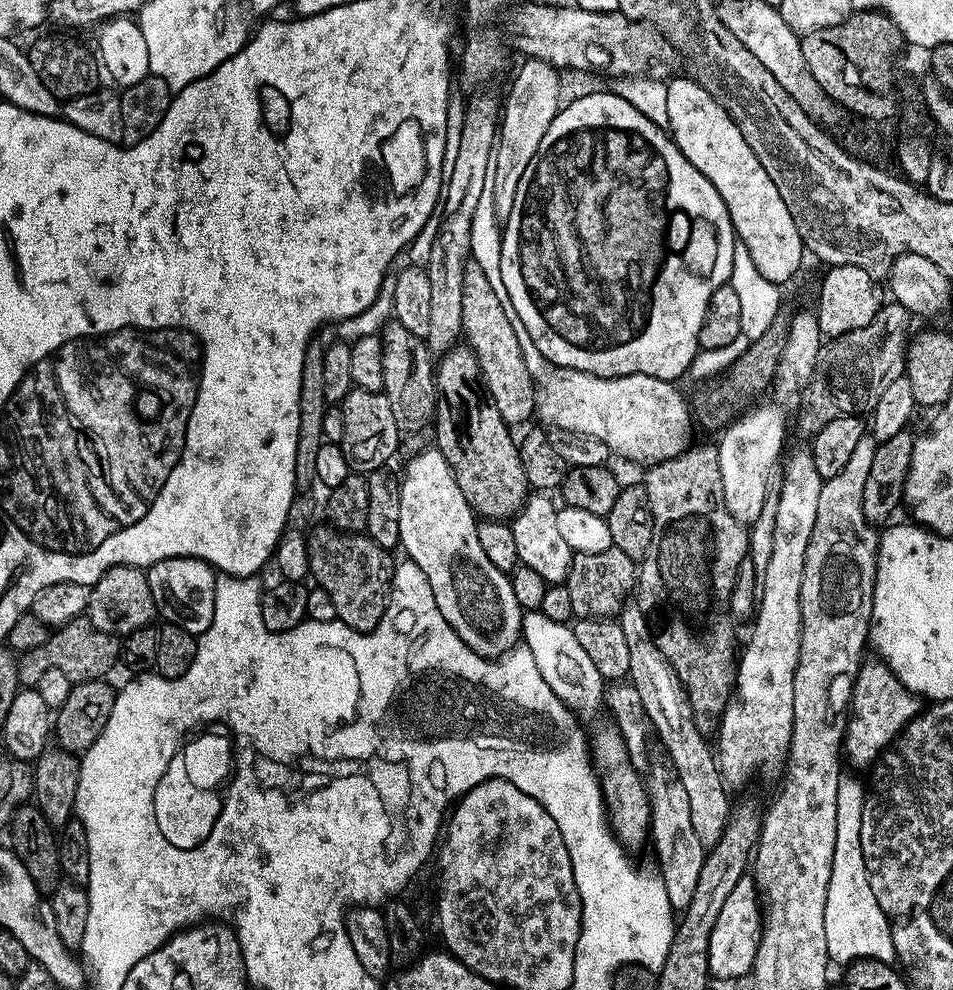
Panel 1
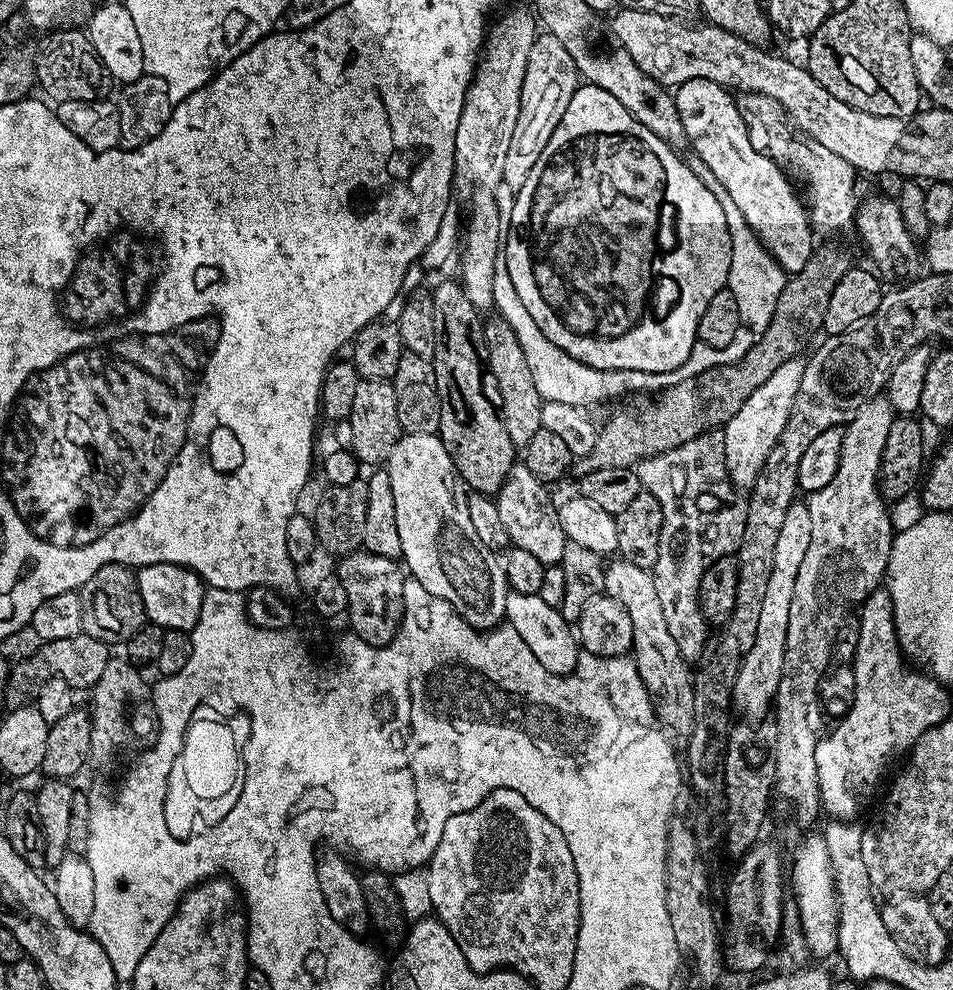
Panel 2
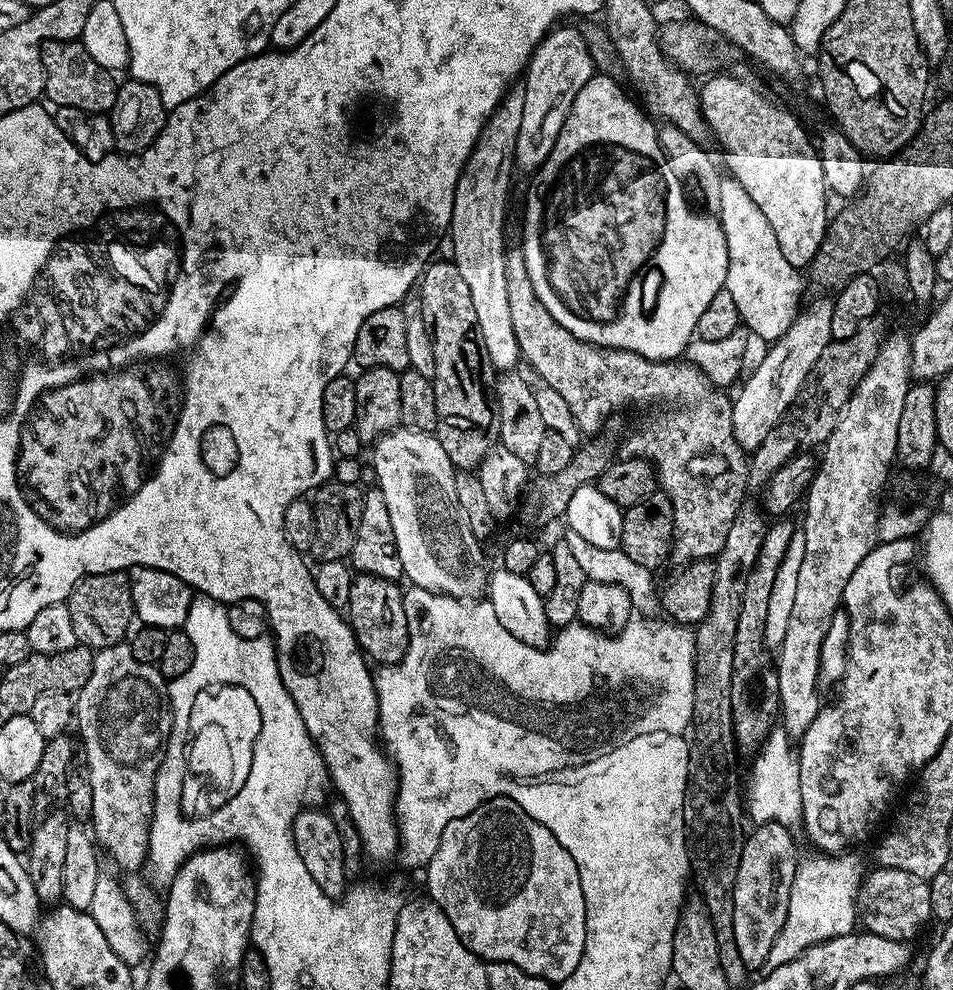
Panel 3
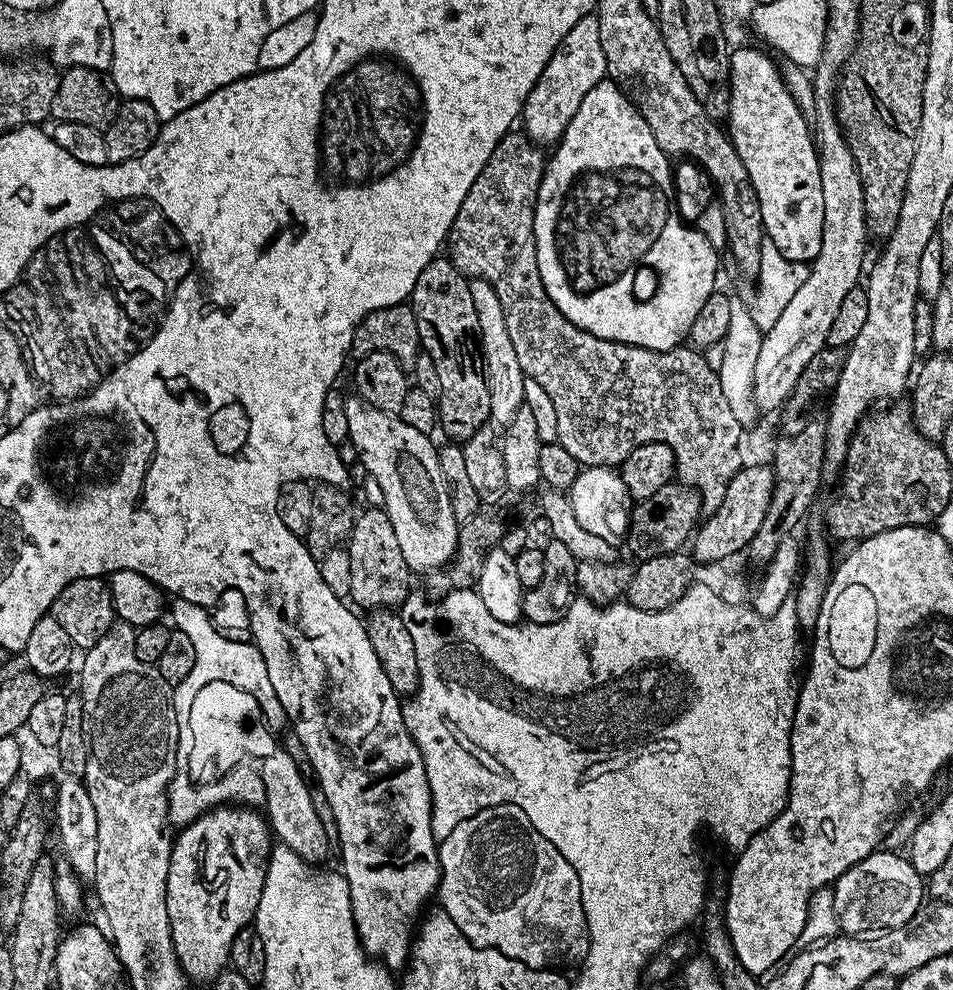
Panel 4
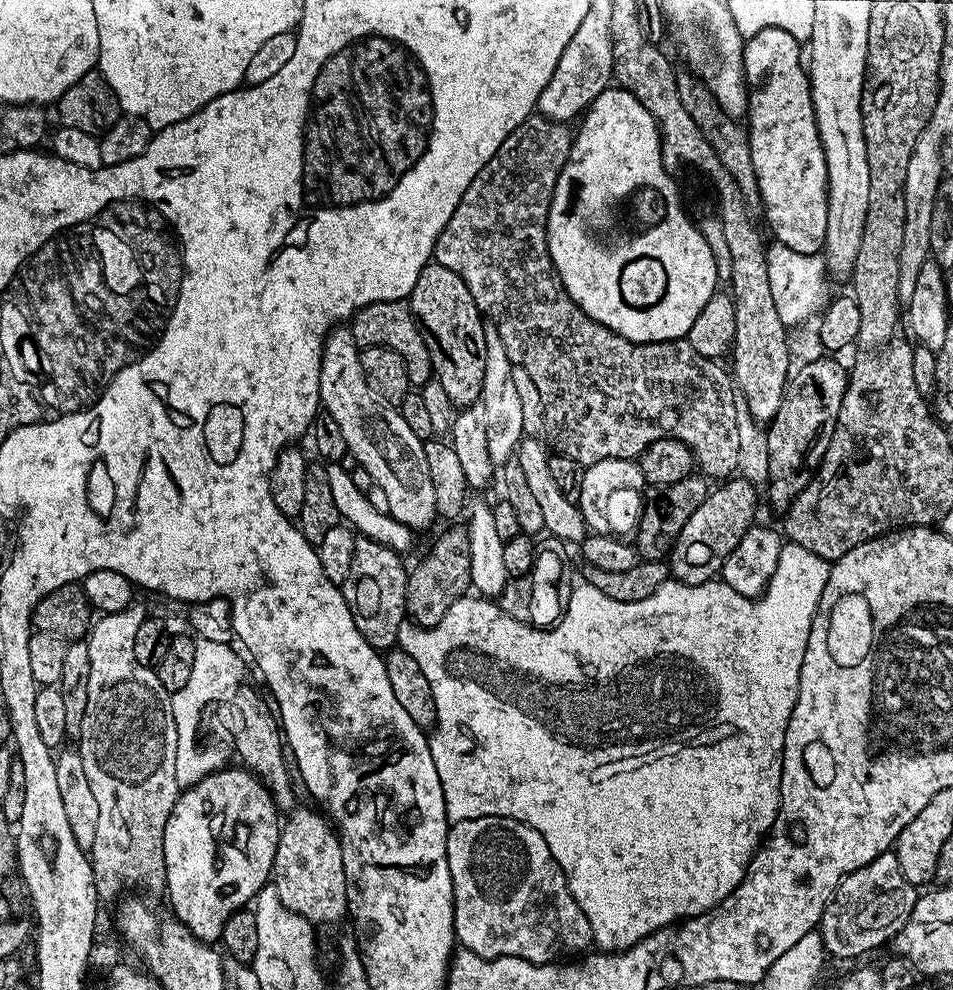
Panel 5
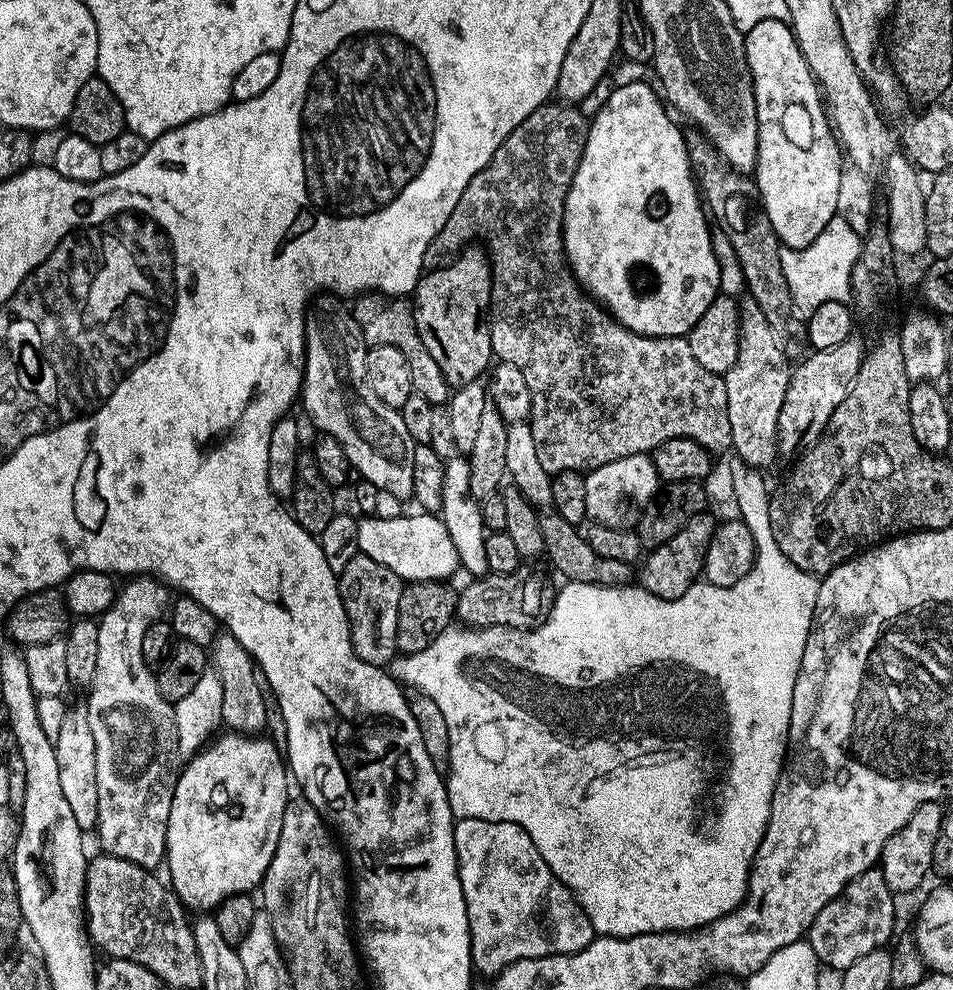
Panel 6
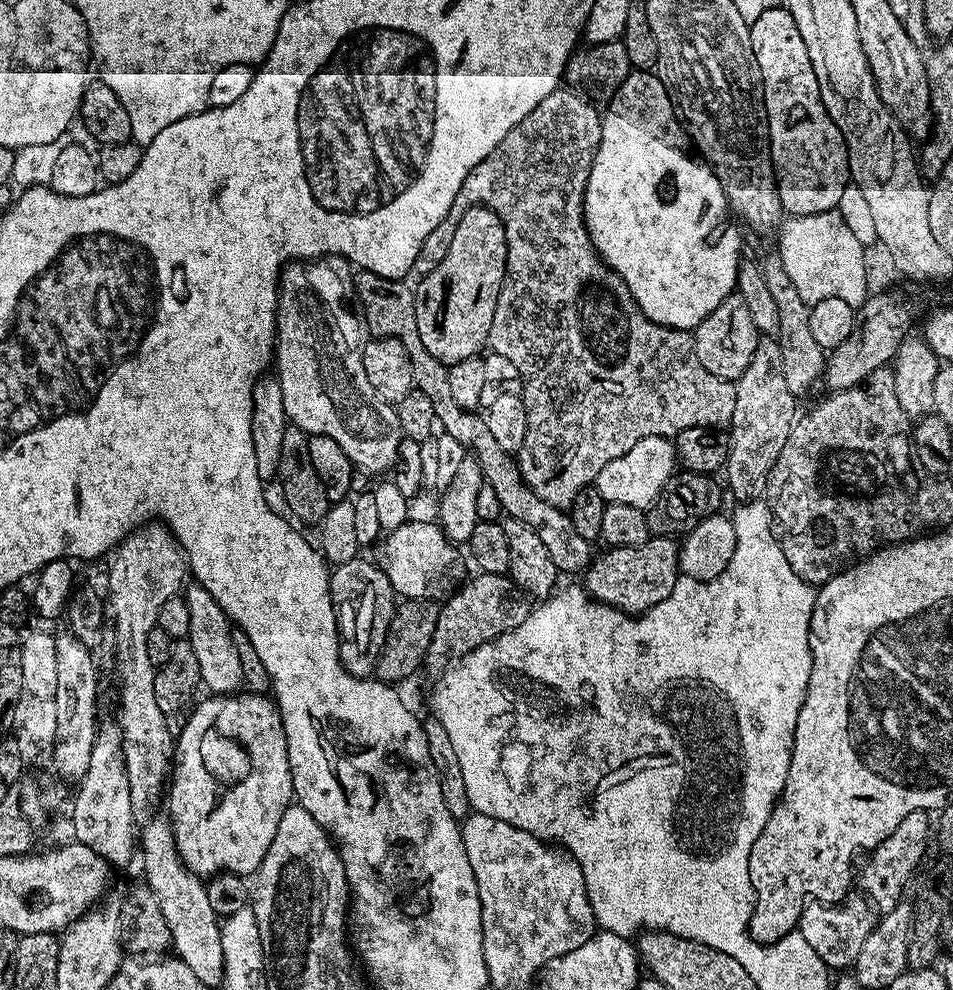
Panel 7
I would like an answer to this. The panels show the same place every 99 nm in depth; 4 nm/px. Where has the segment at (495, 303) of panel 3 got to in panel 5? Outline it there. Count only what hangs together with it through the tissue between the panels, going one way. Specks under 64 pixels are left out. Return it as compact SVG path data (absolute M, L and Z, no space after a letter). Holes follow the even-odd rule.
M495 323L484 325L486 334L486 374L482 382L479 403L486 410L486 450L490 450L493 466L503 466L513 459L521 440L525 439L522 426L522 398L518 398L518 386L512 381L514 367L506 354L503 338L498 334Z

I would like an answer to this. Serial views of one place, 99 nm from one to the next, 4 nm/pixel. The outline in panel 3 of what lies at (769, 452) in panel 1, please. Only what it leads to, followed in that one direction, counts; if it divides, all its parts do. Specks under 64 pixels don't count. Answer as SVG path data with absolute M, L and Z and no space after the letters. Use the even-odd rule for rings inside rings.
M831 299L816 300L804 313L800 312L793 319L788 332L778 337L769 347L766 358L762 358L760 365L747 373L748 381L741 386L740 393L732 400L734 438L740 448L755 450L764 441L766 434L774 430L784 411L800 393L800 387L810 374L814 362L818 362L818 354L822 354L822 350L826 350L826 346L833 341L832 306Z

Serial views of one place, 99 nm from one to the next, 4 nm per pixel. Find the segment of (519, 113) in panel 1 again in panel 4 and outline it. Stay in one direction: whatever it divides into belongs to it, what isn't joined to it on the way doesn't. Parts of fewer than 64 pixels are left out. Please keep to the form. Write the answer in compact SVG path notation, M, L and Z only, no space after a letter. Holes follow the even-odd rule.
M589 14L582 17L557 46L556 53L550 62L546 62L538 82L524 101L522 128L528 139L541 146L555 145L566 126L570 126L570 118L574 118L578 106L582 106L586 94L590 94L592 87L607 76L606 54L602 54L602 38L598 34L598 18Z

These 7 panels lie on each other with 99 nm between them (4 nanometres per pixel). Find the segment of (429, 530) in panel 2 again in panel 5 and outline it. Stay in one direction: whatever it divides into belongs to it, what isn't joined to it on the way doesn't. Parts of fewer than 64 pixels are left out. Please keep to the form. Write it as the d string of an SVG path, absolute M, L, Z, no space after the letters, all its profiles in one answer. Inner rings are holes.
M344 326L333 328L324 339L324 353L320 367L320 403L323 411L330 418L334 418L334 422L338 422L339 428L342 429L342 438L346 438L348 456L356 459L364 467L365 474L372 479L371 483L375 487L386 490L386 499L390 505L388 514L410 529L428 528L432 523L437 523L438 517L434 482L430 478L430 466L426 466L424 441L416 437L414 430L410 430L410 426L406 426L406 418L402 418L395 407L377 400L372 395L362 374L361 351L354 342L351 331Z

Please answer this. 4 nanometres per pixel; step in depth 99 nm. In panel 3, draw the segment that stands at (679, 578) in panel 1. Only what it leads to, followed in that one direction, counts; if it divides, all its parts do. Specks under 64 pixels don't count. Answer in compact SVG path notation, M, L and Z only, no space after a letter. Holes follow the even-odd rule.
M519 247L507 249L506 258L506 278L508 279L508 290L510 292L510 316L514 325L515 338L518 340L519 350L523 361L530 364L531 368L542 378L541 383L547 387L558 391L565 399L567 408L571 412L571 416L576 422L577 428L581 433L592 436L599 430L600 425L609 416L611 410L624 408L626 406L640 406L642 404L656 404L660 409L654 415L650 422L639 428L638 431L632 433L622 444L621 455L627 459L644 459L648 461L657 471L657 483L670 498L672 509L674 510L674 534L672 535L672 555L673 561L677 560L677 565L687 566L693 560L707 560L719 556L722 546L726 542L726 534L730 534L730 526L734 522L737 512L740 511L745 503L744 491L750 488L748 478L749 461L746 459L745 449L736 445L734 438L734 426L732 425L732 400L727 396L728 392L716 387L707 379L702 370L689 363L687 359L677 358L675 360L652 360L642 355L634 354L632 351L622 351L620 349L609 349L598 347L595 344L582 342L576 339L565 327L558 326L554 318L550 318L550 312L542 306L542 302L538 302L538 298L534 294L534 286L530 286L530 274L526 274L526 262L524 261L523 251Z

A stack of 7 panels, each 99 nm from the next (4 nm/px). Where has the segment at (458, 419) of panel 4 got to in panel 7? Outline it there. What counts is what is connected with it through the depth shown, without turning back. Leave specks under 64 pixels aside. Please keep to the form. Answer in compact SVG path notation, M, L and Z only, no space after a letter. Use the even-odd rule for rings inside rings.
M479 207L468 208L465 212L459 213L454 238L450 238L450 246L446 250L446 258L435 264L430 274L419 281L420 288L415 289L418 335L426 345L426 350L434 354L434 358L451 366L469 360L472 356L480 356L485 351L488 331L492 328L498 306L500 287L504 285L507 253L506 230L498 214L494 214L494 210Z

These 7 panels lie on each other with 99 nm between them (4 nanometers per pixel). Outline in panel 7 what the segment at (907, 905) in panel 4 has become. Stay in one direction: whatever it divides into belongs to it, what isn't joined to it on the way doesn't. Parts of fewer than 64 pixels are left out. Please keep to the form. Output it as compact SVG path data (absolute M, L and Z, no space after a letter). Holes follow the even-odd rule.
M849 894L838 904L805 903L804 913L800 916L798 930L802 934L802 938L806 938L806 942L810 942L810 947L814 949L814 954L818 954L818 958L822 958L822 962L829 970L848 970L855 965L858 954L862 954L862 946L866 943L866 938L870 938L877 919L878 913L869 904L867 896L863 894Z

